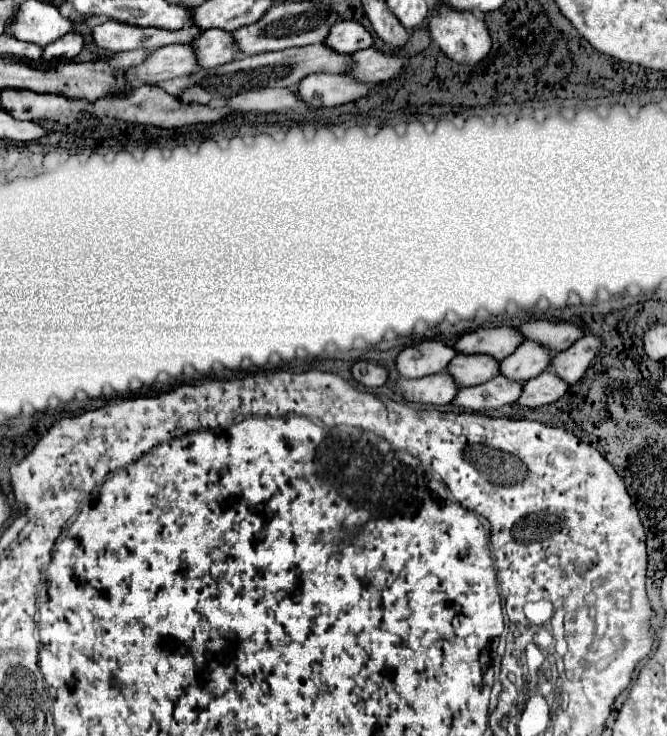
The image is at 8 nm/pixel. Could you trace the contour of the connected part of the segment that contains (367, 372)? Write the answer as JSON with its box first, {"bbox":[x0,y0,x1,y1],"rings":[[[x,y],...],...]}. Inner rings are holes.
{"bbox":[351,361,389,387],"rings":[[[357,361],[351,371],[353,371],[353,377],[365,387],[381,387],[389,379],[389,371],[383,365],[373,361]]]}

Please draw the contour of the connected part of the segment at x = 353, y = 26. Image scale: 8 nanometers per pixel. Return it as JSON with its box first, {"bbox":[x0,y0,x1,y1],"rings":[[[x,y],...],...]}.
{"bbox":[327,19,373,53],"rings":[[[345,19],[339,21],[337,25],[331,27],[331,33],[327,37],[327,45],[337,49],[339,53],[355,53],[359,49],[373,47],[373,37],[371,33],[355,19]]]}

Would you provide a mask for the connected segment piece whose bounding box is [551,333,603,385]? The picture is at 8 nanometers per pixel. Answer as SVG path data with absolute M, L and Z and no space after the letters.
M589 333L577 339L569 349L557 353L551 361L551 369L561 379L573 385L585 375L585 371L591 367L593 359L601 353L601 349L603 349L603 339L599 335Z

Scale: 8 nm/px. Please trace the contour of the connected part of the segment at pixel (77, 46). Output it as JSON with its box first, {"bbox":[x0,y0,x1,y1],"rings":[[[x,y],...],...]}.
{"bbox":[43,31,83,63],"rings":[[[71,31],[71,33],[63,35],[59,41],[47,45],[43,51],[43,59],[61,63],[63,59],[77,57],[81,53],[81,49],[83,49],[83,35],[77,31]]]}

